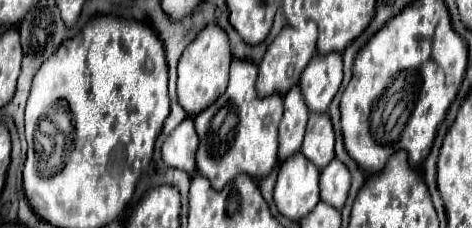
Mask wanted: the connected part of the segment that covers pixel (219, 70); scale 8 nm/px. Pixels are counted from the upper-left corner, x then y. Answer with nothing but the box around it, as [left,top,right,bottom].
[178,24,232,118]

